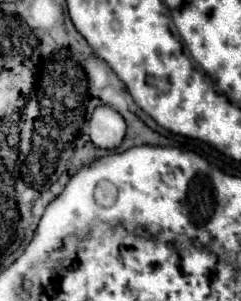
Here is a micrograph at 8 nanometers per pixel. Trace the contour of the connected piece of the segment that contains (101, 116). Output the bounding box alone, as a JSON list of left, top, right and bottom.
[89,106,125,150]

